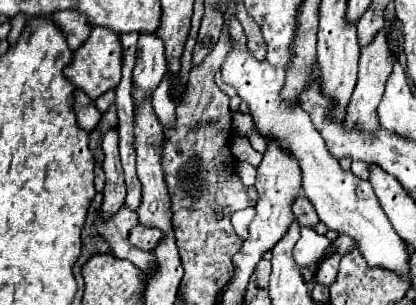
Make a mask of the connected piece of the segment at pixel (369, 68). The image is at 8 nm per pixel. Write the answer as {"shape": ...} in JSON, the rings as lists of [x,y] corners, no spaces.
{"shape":[[[377,32],[375,40],[371,40],[371,44],[367,44],[367,48],[361,48],[361,58],[359,58],[359,80],[357,80],[357,86],[353,90],[353,96],[351,96],[351,102],[347,106],[347,128],[359,128],[359,130],[379,130],[381,124],[379,124],[379,118],[377,118],[377,106],[383,98],[383,90],[385,90],[385,82],[393,70],[393,64],[395,64],[395,56],[391,52],[391,46],[389,46],[389,40],[387,40],[387,32]]]}

